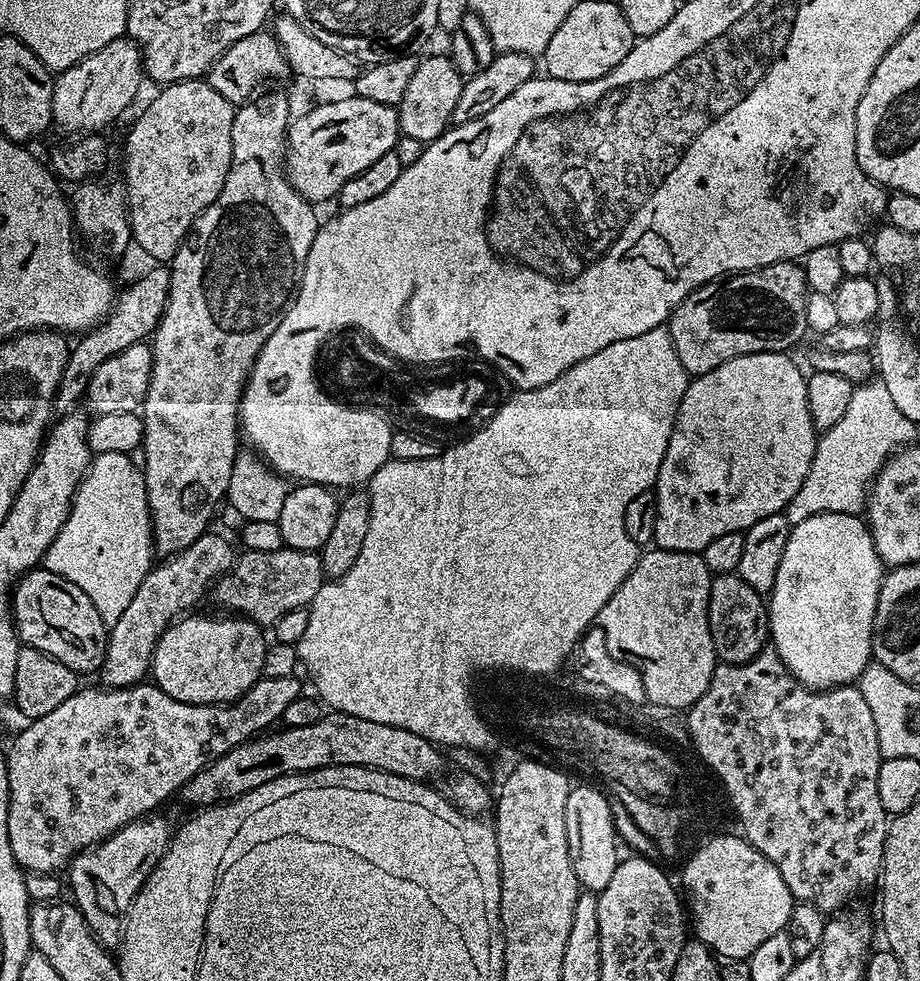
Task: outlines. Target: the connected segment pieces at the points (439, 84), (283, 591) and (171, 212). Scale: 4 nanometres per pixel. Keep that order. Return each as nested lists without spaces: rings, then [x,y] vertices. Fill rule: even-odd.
[[[451,55],[428,56],[417,63],[413,77],[406,86],[406,94],[402,94],[402,102],[396,108],[400,135],[418,138],[426,146],[448,131],[452,124],[454,108],[458,106],[458,98],[464,89],[465,77],[454,66]]]
[[[282,547],[276,552],[249,552],[237,555],[232,569],[220,577],[214,585],[214,592],[220,595],[225,609],[235,610],[239,615],[254,621],[261,626],[274,626],[290,610],[308,608],[318,590],[326,583],[324,567],[316,552],[303,552],[297,548]]]
[[[204,78],[169,84],[161,87],[157,92],[160,93],[145,106],[144,113],[133,122],[132,129],[129,130],[128,137],[124,140],[124,180],[122,179],[122,187],[128,198],[128,221],[132,224],[132,239],[135,247],[138,246],[146,255],[153,256],[156,259],[153,261],[168,262],[176,255],[180,245],[191,233],[196,219],[212,205],[214,198],[218,198],[218,194],[226,182],[226,174],[230,170],[230,162],[232,161],[232,131],[234,130],[236,108],[226,98],[222,98],[222,94],[218,94],[218,90],[214,90],[214,86],[210,86],[207,79]]]

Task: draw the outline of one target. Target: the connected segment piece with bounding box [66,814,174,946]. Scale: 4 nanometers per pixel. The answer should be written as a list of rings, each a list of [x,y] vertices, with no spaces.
[[[152,814],[119,828],[101,844],[94,844],[75,856],[68,865],[66,884],[72,887],[71,899],[101,944],[112,946],[121,939],[128,908],[148,880],[148,875],[155,870],[156,863],[164,857],[164,849],[173,835],[173,826],[168,825],[160,814]]]

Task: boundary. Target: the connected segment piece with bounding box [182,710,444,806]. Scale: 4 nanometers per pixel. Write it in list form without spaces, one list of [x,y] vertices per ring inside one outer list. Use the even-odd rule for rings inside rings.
[[[335,710],[327,713],[329,716],[321,715],[310,725],[298,727],[284,726],[271,734],[260,734],[240,744],[234,750],[222,754],[222,758],[213,760],[206,765],[190,782],[186,782],[182,789],[182,797],[188,804],[200,804],[196,806],[211,806],[221,802],[235,800],[237,796],[254,790],[263,783],[270,782],[279,776],[288,776],[292,773],[307,773],[319,768],[330,766],[362,766],[382,770],[390,774],[398,774],[407,780],[419,780],[421,782],[431,781],[431,776],[436,776],[444,768],[444,756],[437,745],[432,744],[426,738],[418,734],[410,734],[410,730],[402,730],[398,726],[390,726],[382,722],[370,722],[361,716],[337,712]]]

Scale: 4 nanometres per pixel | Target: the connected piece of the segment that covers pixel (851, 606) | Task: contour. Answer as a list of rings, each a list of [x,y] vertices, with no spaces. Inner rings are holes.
[[[819,512],[802,522],[792,525],[792,533],[786,542],[786,550],[782,550],[782,562],[778,562],[778,578],[774,578],[774,586],[767,597],[768,631],[771,647],[780,655],[780,661],[791,670],[799,684],[804,684],[813,690],[827,690],[829,688],[843,688],[852,686],[859,681],[860,675],[873,659],[872,654],[872,623],[878,606],[878,594],[886,575],[885,565],[880,563],[880,556],[872,541],[872,535],[867,523],[859,515],[834,514],[833,512]]]

